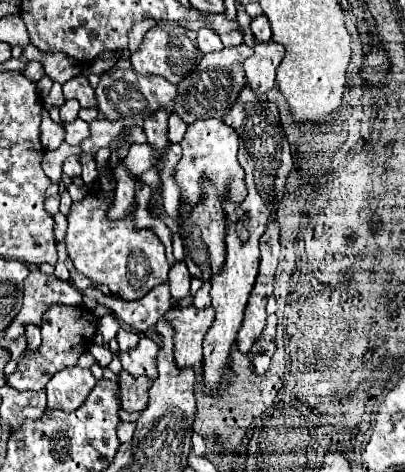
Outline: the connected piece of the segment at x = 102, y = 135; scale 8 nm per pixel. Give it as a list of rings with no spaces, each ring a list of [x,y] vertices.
[[[94,119],[90,123],[90,137],[80,143],[80,149],[82,149],[82,153],[80,153],[82,177],[84,177],[86,185],[90,185],[98,177],[96,163],[94,163],[96,151],[102,149],[102,147],[108,147],[110,141],[120,131],[122,131],[122,123],[114,123],[114,121],[106,121],[106,119]]]

